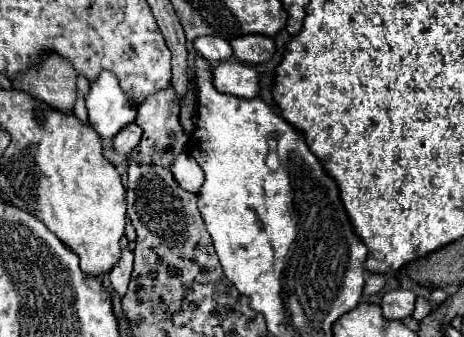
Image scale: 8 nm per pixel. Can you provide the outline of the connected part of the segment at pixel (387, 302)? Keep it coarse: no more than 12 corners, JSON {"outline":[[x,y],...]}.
{"outline":[[389,290],[381,300],[387,320],[413,314],[411,290]]}

